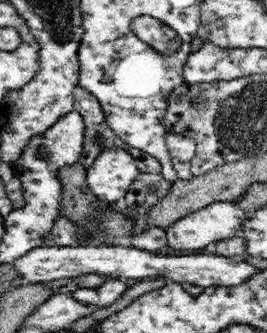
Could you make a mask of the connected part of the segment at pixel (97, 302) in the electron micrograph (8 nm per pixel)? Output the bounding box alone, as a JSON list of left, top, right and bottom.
[70,278,128,309]

